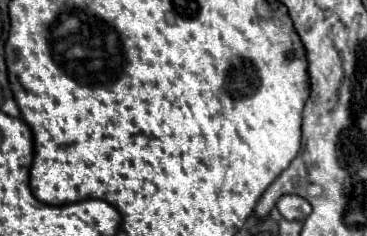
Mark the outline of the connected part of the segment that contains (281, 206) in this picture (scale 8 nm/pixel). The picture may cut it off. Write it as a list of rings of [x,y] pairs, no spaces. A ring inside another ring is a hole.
[[[296,194],[282,196],[278,200],[276,208],[282,214],[282,218],[286,218],[286,220],[304,220],[312,212],[312,206],[308,204],[308,200],[302,196],[296,196]]]

